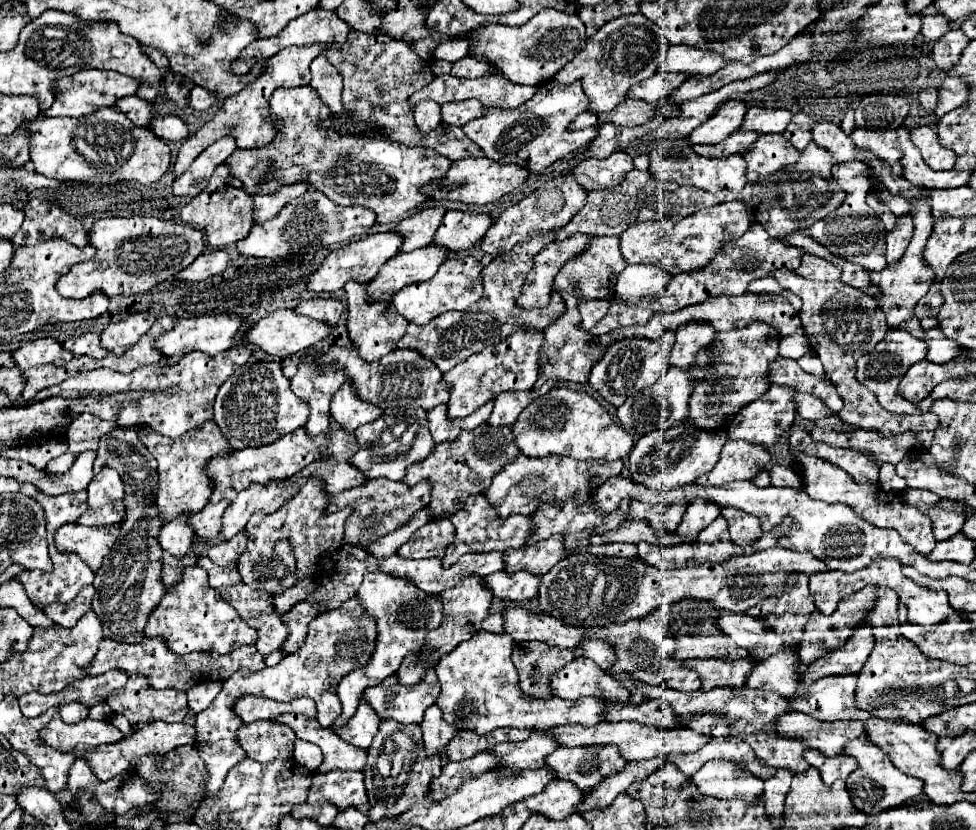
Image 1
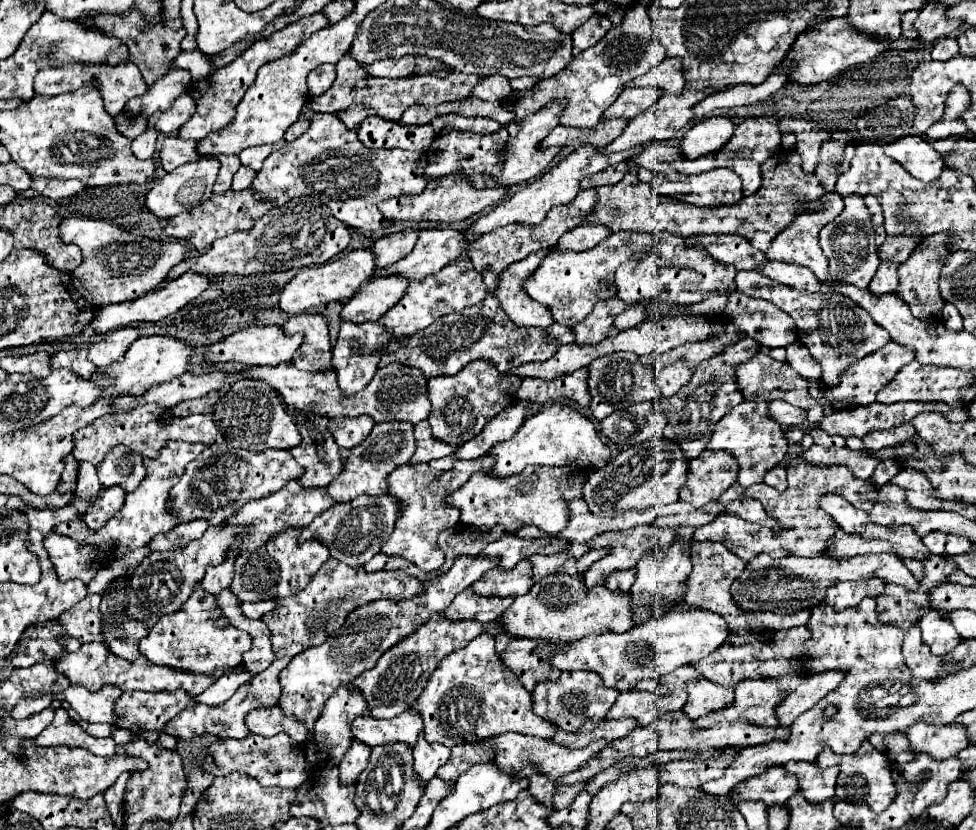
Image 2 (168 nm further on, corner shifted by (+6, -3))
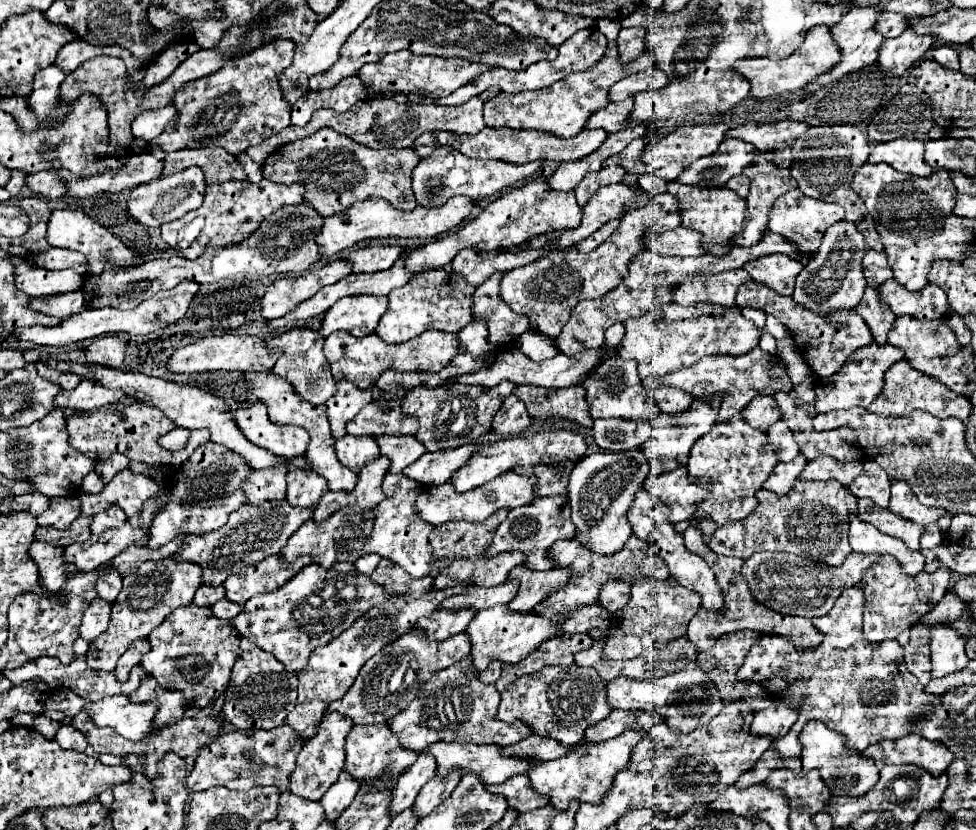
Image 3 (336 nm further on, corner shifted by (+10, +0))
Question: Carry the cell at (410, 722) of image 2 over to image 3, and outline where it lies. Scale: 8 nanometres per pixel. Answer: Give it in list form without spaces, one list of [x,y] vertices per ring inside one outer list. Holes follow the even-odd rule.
[[[353,726],[349,736],[347,736],[347,746],[345,746],[347,758],[345,758],[345,772],[349,772],[349,776],[353,776],[361,786],[365,782],[375,784],[377,778],[387,776],[389,780],[385,780],[385,788],[395,788],[399,776],[411,768],[417,760],[417,752],[413,750],[405,750],[401,748],[397,736],[387,728],[387,726]]]

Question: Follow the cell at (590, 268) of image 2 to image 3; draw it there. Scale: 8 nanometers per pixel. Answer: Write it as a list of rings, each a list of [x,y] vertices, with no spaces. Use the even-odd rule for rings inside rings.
[[[671,194],[653,196],[643,208],[629,210],[621,218],[621,226],[593,252],[581,254],[575,250],[555,250],[537,258],[537,262],[533,264],[505,272],[501,278],[501,298],[513,312],[529,318],[533,332],[555,338],[567,324],[569,314],[577,306],[577,302],[599,298],[621,282],[621,278],[627,274],[631,258],[645,248],[643,232],[667,232],[677,226],[681,226],[679,200]]]

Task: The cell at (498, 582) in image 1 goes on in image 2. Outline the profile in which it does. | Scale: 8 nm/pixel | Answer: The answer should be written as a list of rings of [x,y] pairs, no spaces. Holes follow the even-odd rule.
[[[467,587],[461,591],[449,609],[445,609],[447,619],[477,619],[481,623],[499,619],[511,605],[513,597],[509,599],[497,599],[497,597],[483,597],[473,591],[473,587]]]

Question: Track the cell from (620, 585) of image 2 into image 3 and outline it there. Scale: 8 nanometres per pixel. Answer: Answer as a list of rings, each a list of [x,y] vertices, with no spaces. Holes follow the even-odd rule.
[[[609,580],[609,584],[605,584],[603,590],[601,590],[599,604],[605,610],[609,610],[609,614],[615,614],[629,602],[629,596],[631,596],[629,584],[623,584],[623,582],[617,582],[617,580]]]

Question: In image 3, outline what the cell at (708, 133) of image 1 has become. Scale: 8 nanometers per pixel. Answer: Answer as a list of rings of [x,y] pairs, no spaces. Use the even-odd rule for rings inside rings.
[[[701,124],[701,126],[681,126],[671,134],[649,144],[643,152],[643,162],[651,170],[659,170],[669,162],[679,162],[689,166],[697,158],[713,154],[725,138],[729,128],[725,124]]]

